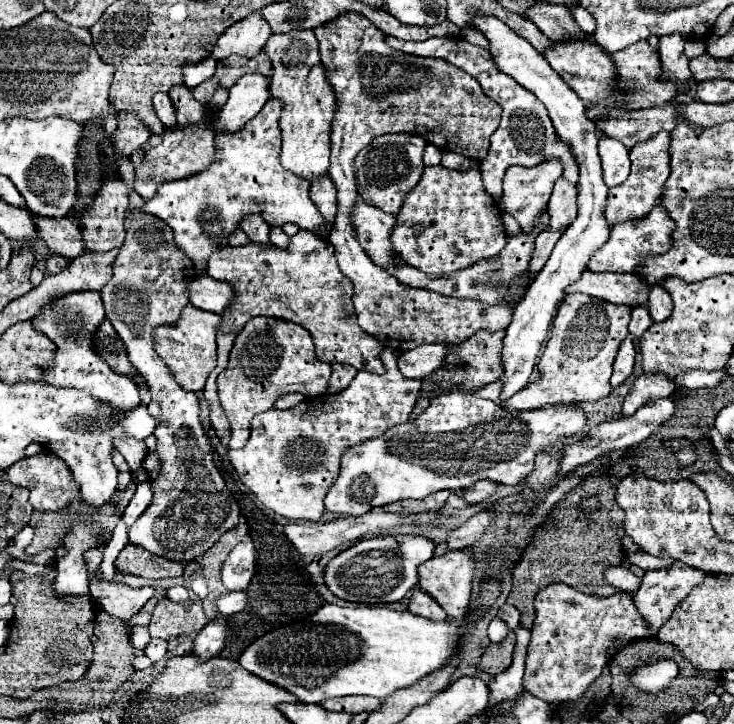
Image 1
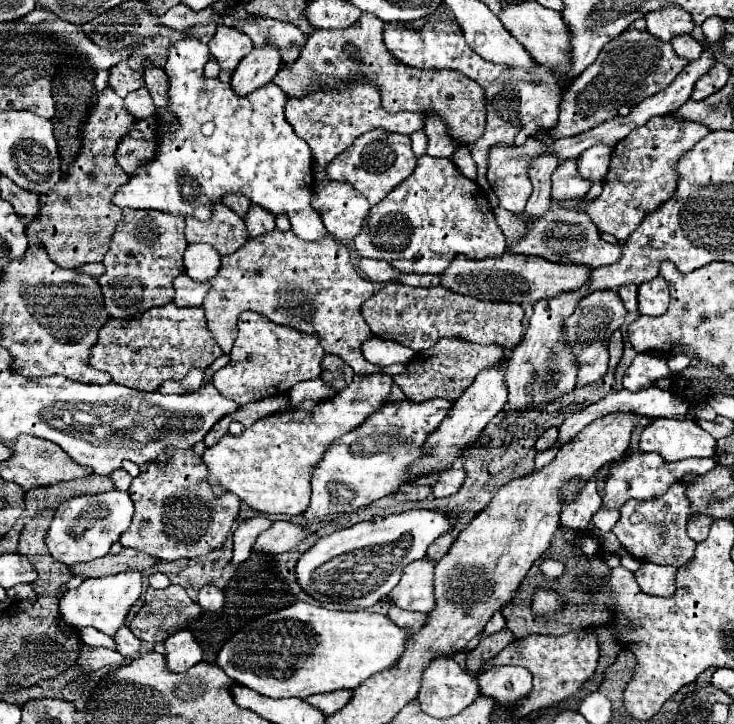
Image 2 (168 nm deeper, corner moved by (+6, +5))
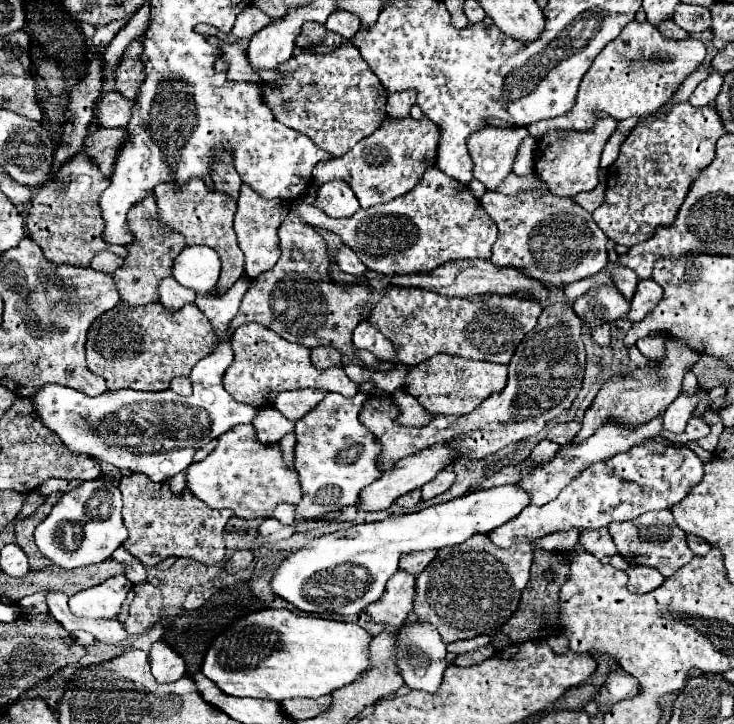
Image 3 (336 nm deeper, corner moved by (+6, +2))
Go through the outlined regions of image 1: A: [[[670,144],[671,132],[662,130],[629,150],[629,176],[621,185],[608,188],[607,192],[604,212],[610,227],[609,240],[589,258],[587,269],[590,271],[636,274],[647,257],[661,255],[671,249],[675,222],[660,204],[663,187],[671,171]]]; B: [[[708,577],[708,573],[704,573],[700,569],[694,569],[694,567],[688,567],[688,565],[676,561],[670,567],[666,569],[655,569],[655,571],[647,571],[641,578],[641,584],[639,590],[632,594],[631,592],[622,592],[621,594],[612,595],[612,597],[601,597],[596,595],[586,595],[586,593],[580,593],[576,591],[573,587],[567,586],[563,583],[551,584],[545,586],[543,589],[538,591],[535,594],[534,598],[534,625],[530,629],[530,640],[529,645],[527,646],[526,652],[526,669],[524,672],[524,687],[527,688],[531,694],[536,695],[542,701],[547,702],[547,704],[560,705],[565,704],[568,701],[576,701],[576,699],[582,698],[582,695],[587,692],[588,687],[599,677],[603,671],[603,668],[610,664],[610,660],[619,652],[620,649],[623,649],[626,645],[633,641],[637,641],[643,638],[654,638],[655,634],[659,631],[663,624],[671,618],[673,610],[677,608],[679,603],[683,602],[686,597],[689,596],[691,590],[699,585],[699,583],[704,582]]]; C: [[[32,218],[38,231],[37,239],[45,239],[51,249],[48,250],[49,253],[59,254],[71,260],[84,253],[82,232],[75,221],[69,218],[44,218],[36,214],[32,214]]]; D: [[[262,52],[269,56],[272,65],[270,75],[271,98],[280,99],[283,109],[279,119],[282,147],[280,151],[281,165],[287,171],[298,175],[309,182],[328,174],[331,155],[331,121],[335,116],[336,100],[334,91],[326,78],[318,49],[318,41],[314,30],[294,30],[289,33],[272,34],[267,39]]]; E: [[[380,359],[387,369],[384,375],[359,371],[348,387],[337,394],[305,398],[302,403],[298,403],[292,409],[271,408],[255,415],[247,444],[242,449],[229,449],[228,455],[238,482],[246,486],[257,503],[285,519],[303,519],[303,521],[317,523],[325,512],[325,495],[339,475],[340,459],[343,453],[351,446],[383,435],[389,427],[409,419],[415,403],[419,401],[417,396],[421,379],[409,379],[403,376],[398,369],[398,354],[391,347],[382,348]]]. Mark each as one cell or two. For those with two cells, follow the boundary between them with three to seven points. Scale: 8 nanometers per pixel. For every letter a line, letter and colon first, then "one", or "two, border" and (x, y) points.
A: two, border (659, 204), (644, 217), (623, 221), (610, 228)
B: two, border (634, 594), (632, 602), (646, 623), (648, 629), (646, 637)
C: one
D: one
E: one

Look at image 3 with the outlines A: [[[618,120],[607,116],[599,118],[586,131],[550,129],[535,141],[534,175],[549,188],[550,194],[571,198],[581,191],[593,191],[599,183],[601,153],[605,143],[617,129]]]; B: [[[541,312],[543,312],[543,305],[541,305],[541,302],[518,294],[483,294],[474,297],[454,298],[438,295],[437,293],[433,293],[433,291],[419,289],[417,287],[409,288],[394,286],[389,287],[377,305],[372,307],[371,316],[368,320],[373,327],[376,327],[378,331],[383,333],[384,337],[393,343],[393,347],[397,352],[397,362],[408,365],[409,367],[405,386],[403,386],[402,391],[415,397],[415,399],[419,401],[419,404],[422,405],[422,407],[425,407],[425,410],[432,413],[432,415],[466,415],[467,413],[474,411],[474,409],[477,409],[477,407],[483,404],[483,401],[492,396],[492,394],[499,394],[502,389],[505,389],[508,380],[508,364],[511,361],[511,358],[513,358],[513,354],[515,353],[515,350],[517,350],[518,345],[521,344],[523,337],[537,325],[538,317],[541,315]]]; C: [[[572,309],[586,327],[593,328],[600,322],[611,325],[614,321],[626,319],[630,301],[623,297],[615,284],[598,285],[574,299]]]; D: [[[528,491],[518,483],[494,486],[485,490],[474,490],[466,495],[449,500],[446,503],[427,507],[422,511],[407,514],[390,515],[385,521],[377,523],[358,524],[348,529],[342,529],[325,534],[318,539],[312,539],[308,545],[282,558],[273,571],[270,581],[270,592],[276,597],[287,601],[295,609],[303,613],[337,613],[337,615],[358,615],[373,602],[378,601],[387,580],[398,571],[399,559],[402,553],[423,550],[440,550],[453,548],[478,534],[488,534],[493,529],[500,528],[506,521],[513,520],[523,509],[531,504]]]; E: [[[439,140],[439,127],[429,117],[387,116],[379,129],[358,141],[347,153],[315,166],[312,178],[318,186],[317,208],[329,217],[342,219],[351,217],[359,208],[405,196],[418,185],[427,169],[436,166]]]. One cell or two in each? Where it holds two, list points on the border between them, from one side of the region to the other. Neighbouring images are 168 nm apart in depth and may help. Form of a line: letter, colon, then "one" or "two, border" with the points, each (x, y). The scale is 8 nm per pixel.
A: one
B: two, border (507, 365), (487, 360), (465, 359), (441, 352), (435, 353), (427, 360), (409, 367)
C: one
D: one
E: two, border (318, 186), (326, 180), (341, 178), (348, 184), (360, 207)

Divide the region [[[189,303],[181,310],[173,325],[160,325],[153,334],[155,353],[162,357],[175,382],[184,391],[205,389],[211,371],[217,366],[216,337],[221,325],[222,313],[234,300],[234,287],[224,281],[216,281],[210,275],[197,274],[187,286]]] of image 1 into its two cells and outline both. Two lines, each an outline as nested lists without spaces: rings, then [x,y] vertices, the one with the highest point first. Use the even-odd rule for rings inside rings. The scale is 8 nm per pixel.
[[[197,274],[187,286],[189,301],[193,307],[222,315],[234,300],[234,287],[224,281],[216,281],[210,275]]]
[[[191,302],[183,307],[179,319],[173,325],[160,325],[153,334],[155,353],[162,357],[175,382],[184,391],[197,392],[205,389],[211,371],[217,366],[216,337],[221,315],[202,311],[193,307]]]

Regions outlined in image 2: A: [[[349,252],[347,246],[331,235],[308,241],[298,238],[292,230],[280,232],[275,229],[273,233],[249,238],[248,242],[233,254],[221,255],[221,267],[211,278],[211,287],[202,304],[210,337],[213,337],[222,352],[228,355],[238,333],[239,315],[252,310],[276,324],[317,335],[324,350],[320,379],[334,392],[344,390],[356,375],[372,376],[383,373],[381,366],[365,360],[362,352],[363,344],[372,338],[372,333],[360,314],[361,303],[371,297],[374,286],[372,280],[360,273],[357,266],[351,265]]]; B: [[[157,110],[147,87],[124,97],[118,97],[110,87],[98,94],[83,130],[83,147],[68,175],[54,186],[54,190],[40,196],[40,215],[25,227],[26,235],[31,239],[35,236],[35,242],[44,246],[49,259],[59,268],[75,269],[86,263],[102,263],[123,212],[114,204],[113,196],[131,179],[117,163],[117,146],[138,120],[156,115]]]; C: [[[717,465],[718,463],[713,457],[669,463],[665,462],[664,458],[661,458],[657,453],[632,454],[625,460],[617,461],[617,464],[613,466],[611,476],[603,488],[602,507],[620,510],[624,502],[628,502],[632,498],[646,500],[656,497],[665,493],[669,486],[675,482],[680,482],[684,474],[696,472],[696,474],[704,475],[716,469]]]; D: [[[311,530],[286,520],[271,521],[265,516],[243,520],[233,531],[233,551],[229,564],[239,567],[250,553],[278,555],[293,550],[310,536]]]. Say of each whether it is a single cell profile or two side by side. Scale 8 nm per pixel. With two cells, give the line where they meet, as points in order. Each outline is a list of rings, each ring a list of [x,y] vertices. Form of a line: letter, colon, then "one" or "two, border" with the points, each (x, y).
A: two, border (324, 353), (337, 355), (356, 374)
B: two, border (124, 97), (124, 105), (138, 119)
C: one
D: two, border (272, 522), (256, 538), (251, 548), (252, 550)

